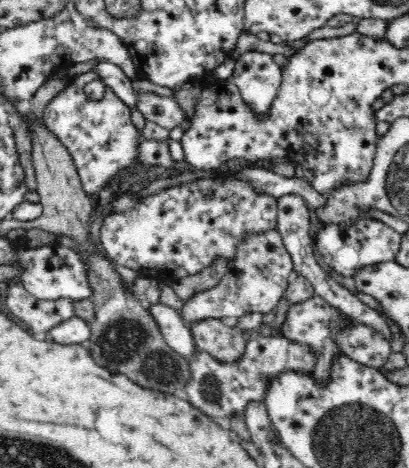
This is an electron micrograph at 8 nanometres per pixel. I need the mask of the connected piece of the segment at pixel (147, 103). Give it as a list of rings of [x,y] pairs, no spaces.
[[[136,94],[136,98],[136,106],[146,116],[146,122],[154,122],[168,132],[190,122],[186,110],[172,98],[164,98],[158,94]]]

